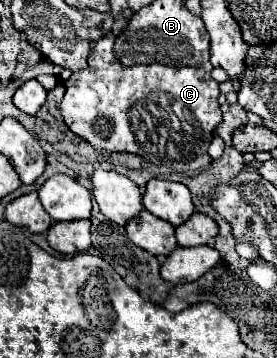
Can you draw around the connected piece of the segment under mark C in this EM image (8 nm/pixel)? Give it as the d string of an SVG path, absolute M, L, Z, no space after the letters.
M108 36L108 38L100 38L98 42L94 42L92 54L90 54L90 58L88 58L88 68L72 74L70 80L64 82L66 94L64 94L64 100L62 100L62 104L60 104L60 112L62 112L68 128L70 128L74 134L78 134L80 138L84 138L86 142L90 142L90 144L92 144L94 148L98 148L98 150L132 152L132 154L142 156L142 158L148 160L148 162L154 162L156 166L160 164L162 154L166 154L166 158L176 158L176 170L178 170L178 172L182 172L184 176L186 176L186 174L188 174L188 176L196 176L204 166L208 166L208 164L212 162L212 158L208 156L208 138L214 136L214 128L216 128L216 126L220 124L220 120L222 120L222 112L220 112L220 104L218 104L218 94L220 94L218 82L212 80L212 76L210 76L208 72L204 72L202 68L192 68L192 66L190 66L190 68L168 68L168 66L162 66L162 64L136 64L136 66L126 68L126 66L122 66L122 64L116 60L116 56L114 56L114 52L112 52L114 40L116 40L116 36Z

